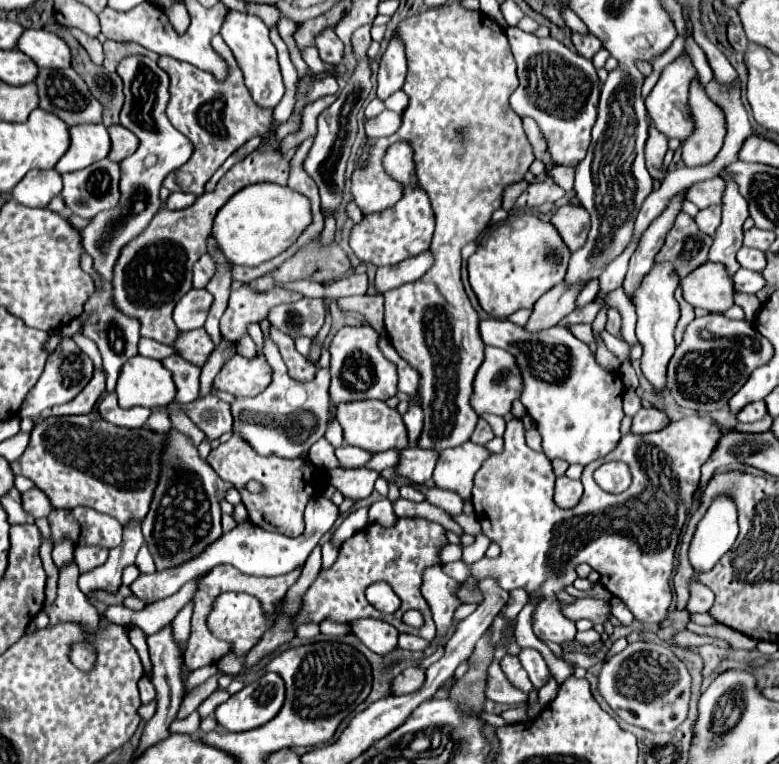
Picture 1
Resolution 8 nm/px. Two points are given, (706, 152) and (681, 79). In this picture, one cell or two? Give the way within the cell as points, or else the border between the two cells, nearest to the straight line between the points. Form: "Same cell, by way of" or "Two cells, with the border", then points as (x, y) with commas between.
Two cells, with the border (681, 143), (684, 143), (696, 131), (688, 98), (692, 82), (697, 79)

